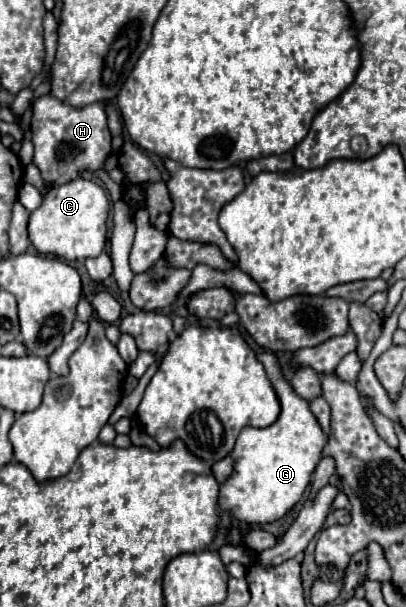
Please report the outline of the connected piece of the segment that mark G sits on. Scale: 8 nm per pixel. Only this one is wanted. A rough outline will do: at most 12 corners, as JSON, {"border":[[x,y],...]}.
{"border":[[260,352],[282,412],[230,454],[220,510],[280,520],[304,496],[326,434]]}

